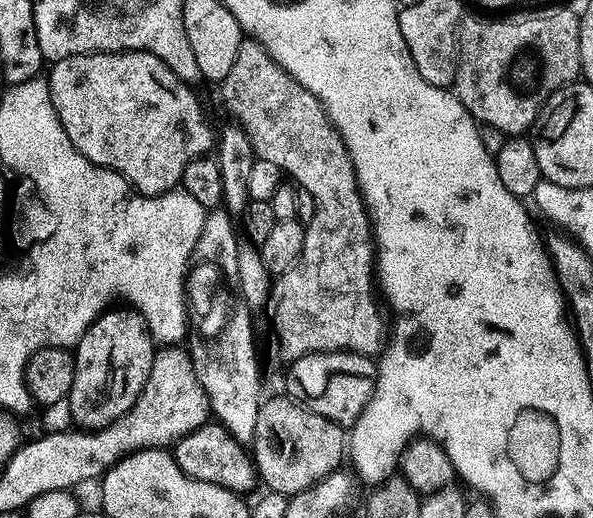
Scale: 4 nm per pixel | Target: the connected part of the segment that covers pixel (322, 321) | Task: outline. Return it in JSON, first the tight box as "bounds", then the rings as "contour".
{"bounds":[221,38,385,362],"contour":[[[244,38],[241,42],[241,46],[237,50],[237,58],[233,61],[233,67],[229,70],[226,78],[221,81],[221,88],[223,88],[223,100],[227,103],[228,110],[236,116],[232,117],[245,130],[245,134],[249,134],[249,142],[253,146],[256,157],[265,162],[273,162],[279,167],[280,173],[287,175],[288,172],[292,176],[290,179],[298,187],[309,190],[309,194],[313,194],[315,213],[313,214],[313,222],[305,225],[305,246],[303,247],[301,258],[297,258],[297,262],[293,262],[293,266],[289,270],[285,270],[285,274],[274,277],[271,291],[265,300],[267,312],[271,315],[271,328],[275,331],[275,344],[279,347],[280,358],[283,359],[283,362],[290,362],[297,358],[305,358],[309,354],[317,354],[318,352],[356,352],[362,356],[378,357],[385,348],[385,332],[383,336],[383,316],[379,313],[379,300],[375,297],[375,290],[377,294],[377,245],[373,239],[371,217],[367,215],[367,206],[363,203],[362,194],[359,193],[359,179],[355,177],[353,162],[349,158],[349,150],[345,146],[343,135],[335,129],[335,123],[327,117],[327,109],[323,107],[322,102],[313,94],[309,94],[309,90],[305,90],[305,86],[301,86],[301,82],[294,80],[253,39]]]}

